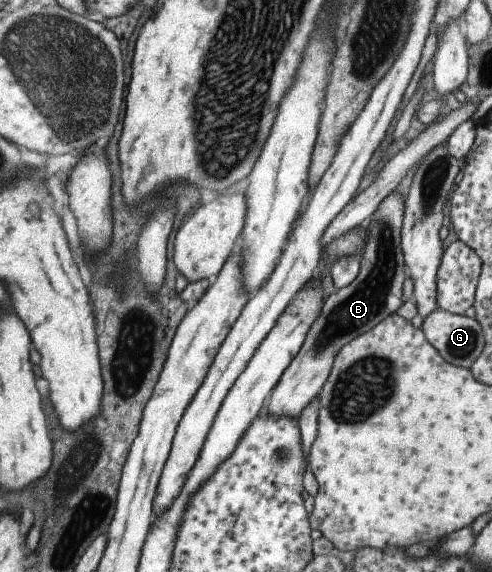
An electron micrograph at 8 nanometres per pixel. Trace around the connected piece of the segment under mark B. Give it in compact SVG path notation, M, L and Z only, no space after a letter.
M398 190L390 191L368 218L367 239L359 256L356 278L339 288L323 301L316 320L271 390L263 408L266 415L290 415L299 418L299 412L309 400L318 398L330 372L335 354L344 343L370 330L381 318L395 313L400 305L402 282L406 277L401 255L401 218L405 198Z

